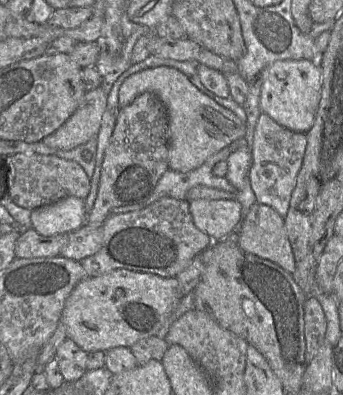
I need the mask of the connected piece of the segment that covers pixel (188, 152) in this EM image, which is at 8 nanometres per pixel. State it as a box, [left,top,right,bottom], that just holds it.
[119,66,245,172]

